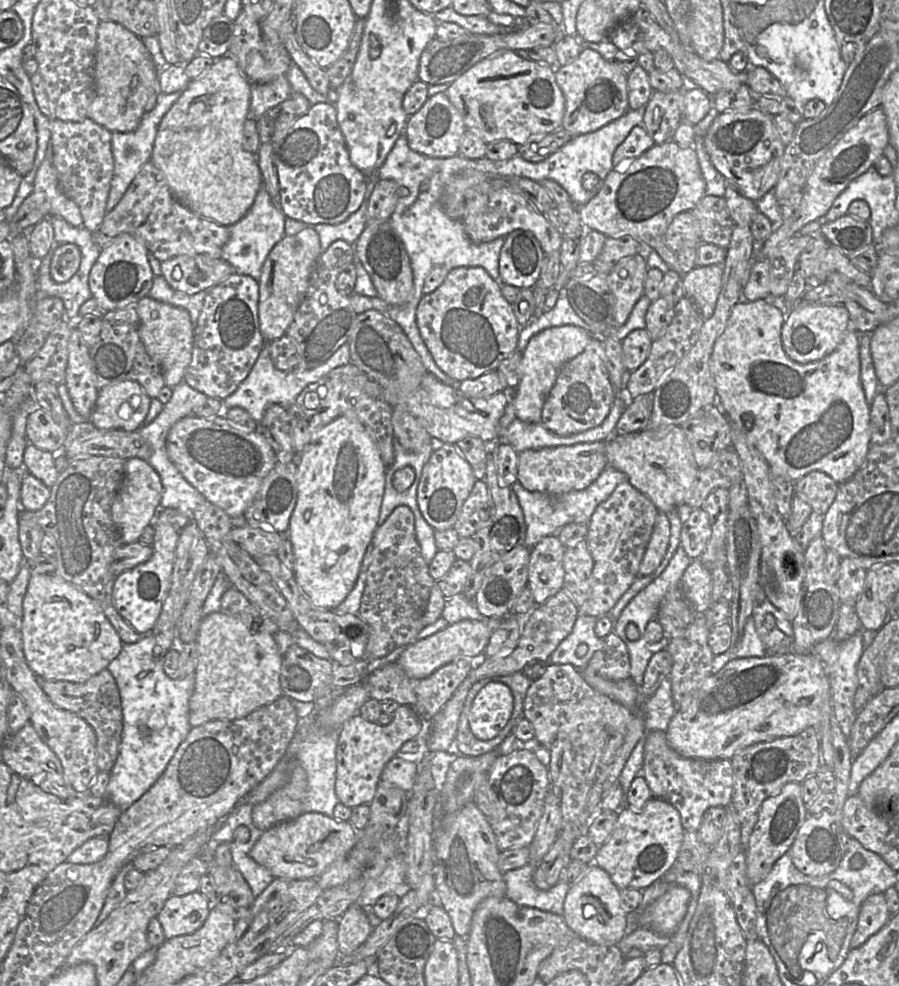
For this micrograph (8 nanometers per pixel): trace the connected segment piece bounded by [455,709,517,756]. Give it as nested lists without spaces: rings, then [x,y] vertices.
[[[461,710],[455,737],[455,752],[462,756],[479,756],[498,751],[503,740],[512,732],[517,720],[511,717],[505,728],[491,740],[480,740],[470,730],[469,710]]]

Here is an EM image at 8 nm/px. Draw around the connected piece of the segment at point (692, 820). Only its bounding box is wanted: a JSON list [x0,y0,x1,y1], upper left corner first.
[640,730,734,832]

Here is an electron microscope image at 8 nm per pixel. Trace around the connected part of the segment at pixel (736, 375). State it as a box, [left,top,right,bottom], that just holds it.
[709,299,871,484]

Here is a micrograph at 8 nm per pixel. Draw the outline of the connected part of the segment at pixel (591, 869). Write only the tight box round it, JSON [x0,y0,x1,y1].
[562,863,628,945]

